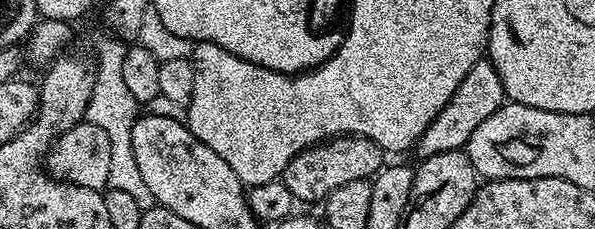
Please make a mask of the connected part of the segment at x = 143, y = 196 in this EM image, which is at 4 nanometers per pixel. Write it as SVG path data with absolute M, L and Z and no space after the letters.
M109 38L110 40L98 40L94 44L94 48L98 51L98 64L96 60L96 71L94 73L94 85L92 86L92 98L86 107L84 117L85 123L92 126L100 126L100 130L104 130L104 134L108 134L108 142L112 145L112 162L108 169L108 185L116 190L125 190L126 193L132 194L132 198L136 198L136 202L140 202L143 210L155 207L156 201L152 190L148 190L148 185L144 183L144 177L140 174L140 169L136 167L136 154L132 154L132 126L134 121L140 115L140 105L136 98L132 98L132 87L122 77L122 59L127 59L128 44L127 41L117 38Z

